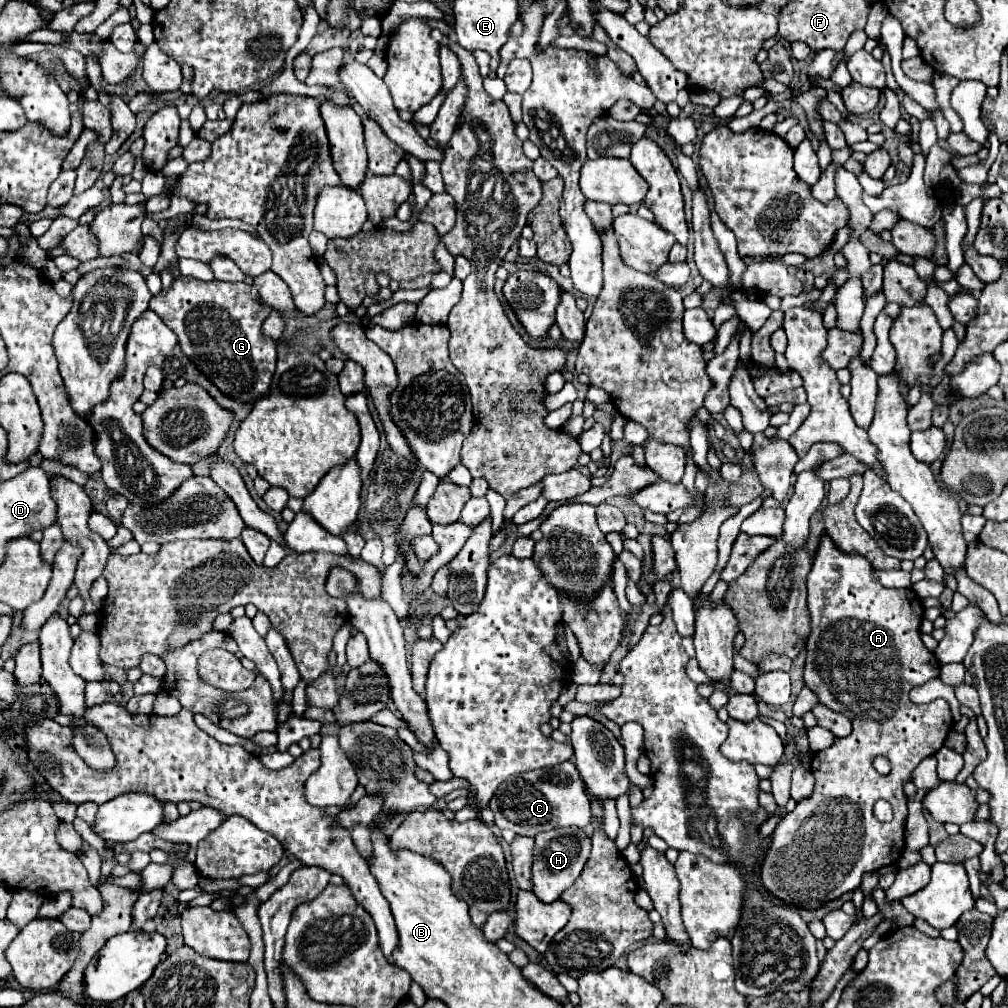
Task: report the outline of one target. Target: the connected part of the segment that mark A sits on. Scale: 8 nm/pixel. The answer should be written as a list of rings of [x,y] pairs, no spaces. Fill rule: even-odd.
[[[826,535],[818,545],[814,565],[808,575],[808,609],[812,615],[812,633],[806,643],[806,687],[818,695],[822,705],[850,715],[854,731],[848,737],[836,739],[830,749],[814,753],[814,795],[806,803],[798,803],[796,809],[778,823],[760,867],[762,887],[776,899],[798,909],[818,909],[824,903],[858,889],[864,873],[878,871],[900,859],[906,849],[904,831],[908,817],[902,783],[912,777],[912,771],[922,759],[934,755],[944,745],[954,725],[950,705],[944,699],[934,699],[926,705],[916,705],[908,699],[910,689],[940,675],[938,659],[920,639],[924,607],[912,589],[888,589],[880,585],[868,559],[836,551],[834,543]],[[876,755],[890,759],[890,775],[880,775],[872,767],[872,759]],[[878,799],[886,799],[894,809],[894,819],[890,823],[882,823],[874,817],[872,809]]]

